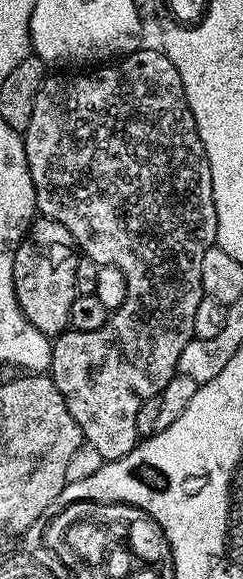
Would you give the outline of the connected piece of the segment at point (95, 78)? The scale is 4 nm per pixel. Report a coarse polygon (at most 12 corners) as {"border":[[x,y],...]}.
{"border":[[161,48],[47,76],[37,212],[126,301],[53,338],[103,462],[178,373],[218,239]]}

